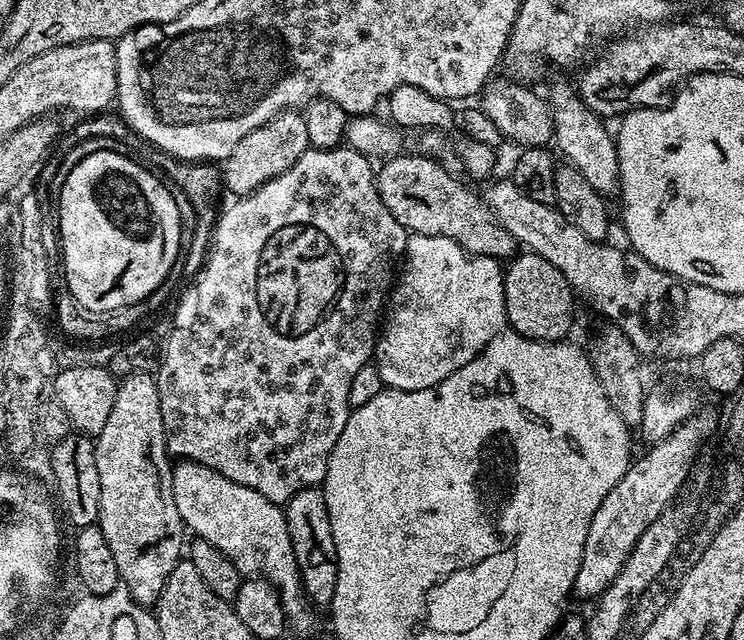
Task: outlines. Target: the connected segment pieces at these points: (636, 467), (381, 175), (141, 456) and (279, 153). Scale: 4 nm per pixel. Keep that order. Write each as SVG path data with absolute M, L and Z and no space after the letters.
M697 410L692 413L690 418L679 424L669 436L653 443L649 447L652 449L645 456L637 455L633 459L626 474L622 474L622 478L614 486L614 490L610 490L610 494L606 494L606 498L602 498L602 506L598 506L598 510L594 510L594 518L590 518L590 530L586 530L586 546L582 550L578 578L574 578L574 586L572 587L572 596L575 599L595 601L610 586L610 582L614 582L614 578L618 578L618 574L622 570L626 558L634 550L642 530L646 530L646 526L650 526L650 522L654 522L659 516L663 516L669 511L668 503L679 494L680 487L691 474L692 467L695 466L696 459L699 458L700 451L704 448L704 443L715 432L715 414Z
M417 154L418 156L393 155L385 159L384 164L379 165L376 172L376 189L390 214L404 227L409 234L426 234L427 236L441 236L450 238L458 242L472 256L489 256L491 260L507 261L517 255L518 245L510 230L498 222L498 218L493 214L488 205L484 203L479 195L476 196L460 180L455 180L442 165L440 160L431 155Z
M151 371L135 372L117 383L114 410L110 410L110 418L107 419L106 426L102 426L94 443L98 474L101 478L98 523L102 534L106 534L110 554L114 554L120 583L139 604L155 605L162 594L162 586L166 586L166 578L170 578L170 570L174 570L174 566L182 559L186 529L180 520L178 506L174 506L170 453L168 445L164 443L158 386Z
M290 110L290 120L266 122L250 130L250 134L246 134L246 138L234 146L234 150L222 161L223 187L227 191L229 188L233 197L248 196L266 182L278 178L278 174L290 170L290 166L294 166L294 162L298 162L298 158L302 158L309 147L303 115L299 111Z

